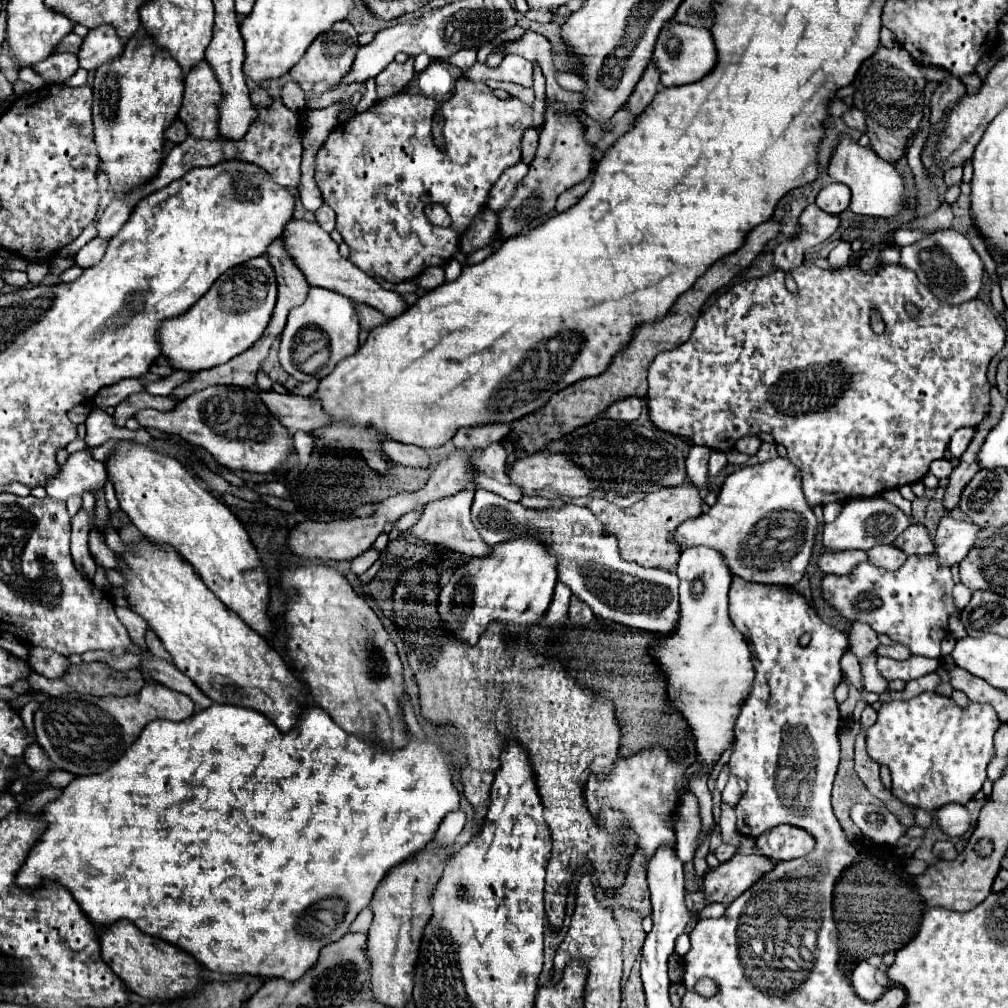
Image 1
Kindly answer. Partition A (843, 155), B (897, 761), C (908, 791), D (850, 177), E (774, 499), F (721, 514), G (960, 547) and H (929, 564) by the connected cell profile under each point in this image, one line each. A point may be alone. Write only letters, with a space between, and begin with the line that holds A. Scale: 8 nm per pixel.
A D
B C
E F
G
H

